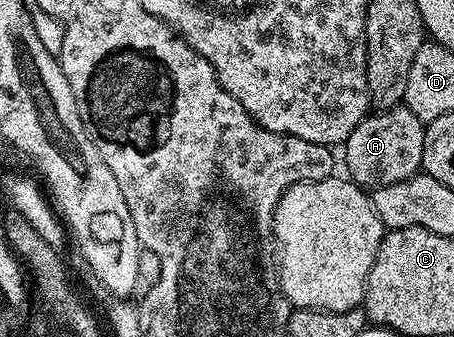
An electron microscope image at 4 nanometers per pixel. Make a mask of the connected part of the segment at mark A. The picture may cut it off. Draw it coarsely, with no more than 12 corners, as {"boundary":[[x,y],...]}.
{"boundary":[[403,104],[342,144],[361,188],[421,173],[424,128]]}

